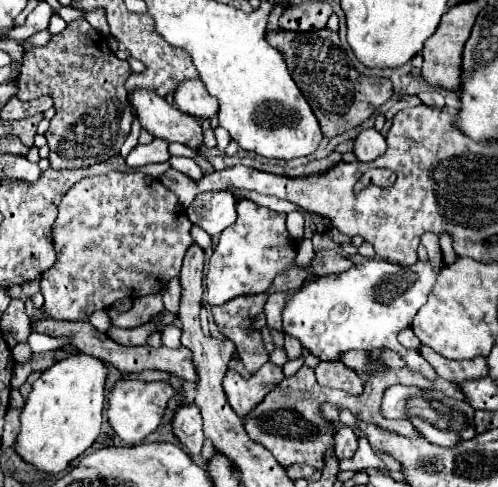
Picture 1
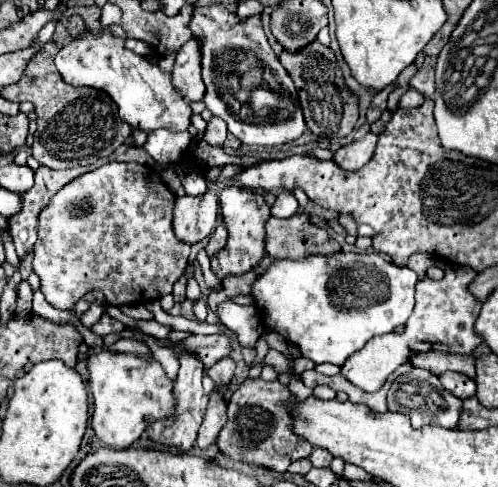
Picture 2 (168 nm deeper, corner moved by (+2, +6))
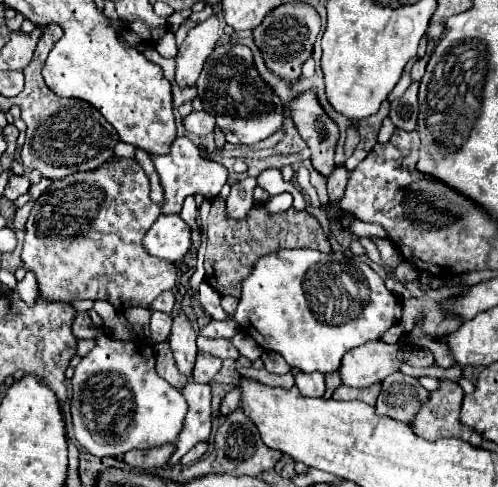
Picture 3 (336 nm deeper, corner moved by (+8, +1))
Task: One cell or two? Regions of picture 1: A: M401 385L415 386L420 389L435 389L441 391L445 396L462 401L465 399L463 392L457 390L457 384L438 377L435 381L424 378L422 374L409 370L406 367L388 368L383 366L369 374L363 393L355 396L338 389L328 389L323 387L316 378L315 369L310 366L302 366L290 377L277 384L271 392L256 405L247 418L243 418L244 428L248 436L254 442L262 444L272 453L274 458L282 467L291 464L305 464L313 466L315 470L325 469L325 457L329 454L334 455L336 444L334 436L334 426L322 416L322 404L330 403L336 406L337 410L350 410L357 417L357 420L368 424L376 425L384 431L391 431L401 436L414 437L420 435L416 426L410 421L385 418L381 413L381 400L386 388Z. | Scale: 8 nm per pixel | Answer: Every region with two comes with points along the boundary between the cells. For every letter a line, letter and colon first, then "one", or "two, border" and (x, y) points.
A: one

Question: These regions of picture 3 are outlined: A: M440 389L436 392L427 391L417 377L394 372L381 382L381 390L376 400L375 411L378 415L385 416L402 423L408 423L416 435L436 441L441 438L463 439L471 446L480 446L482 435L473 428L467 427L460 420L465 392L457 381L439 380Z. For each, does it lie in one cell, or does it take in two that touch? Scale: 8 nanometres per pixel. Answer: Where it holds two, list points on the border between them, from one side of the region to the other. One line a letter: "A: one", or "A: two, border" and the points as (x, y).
A: two, border (430, 392), (429, 398), (410, 425)

